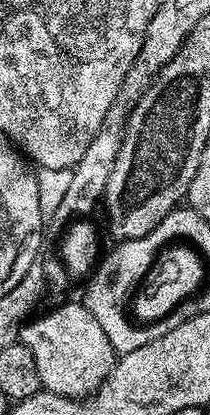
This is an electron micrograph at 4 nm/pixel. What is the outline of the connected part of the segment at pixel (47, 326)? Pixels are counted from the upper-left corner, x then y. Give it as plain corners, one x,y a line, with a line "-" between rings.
78,300
51,309
44,317
39,316
32,316
19,330
19,341
25,347
29,347
29,351
33,351
33,363
37,363
40,386
46,392
56,393
62,397
76,399
88,397
99,388
117,360
115,348
109,343
105,331
101,331
101,323

